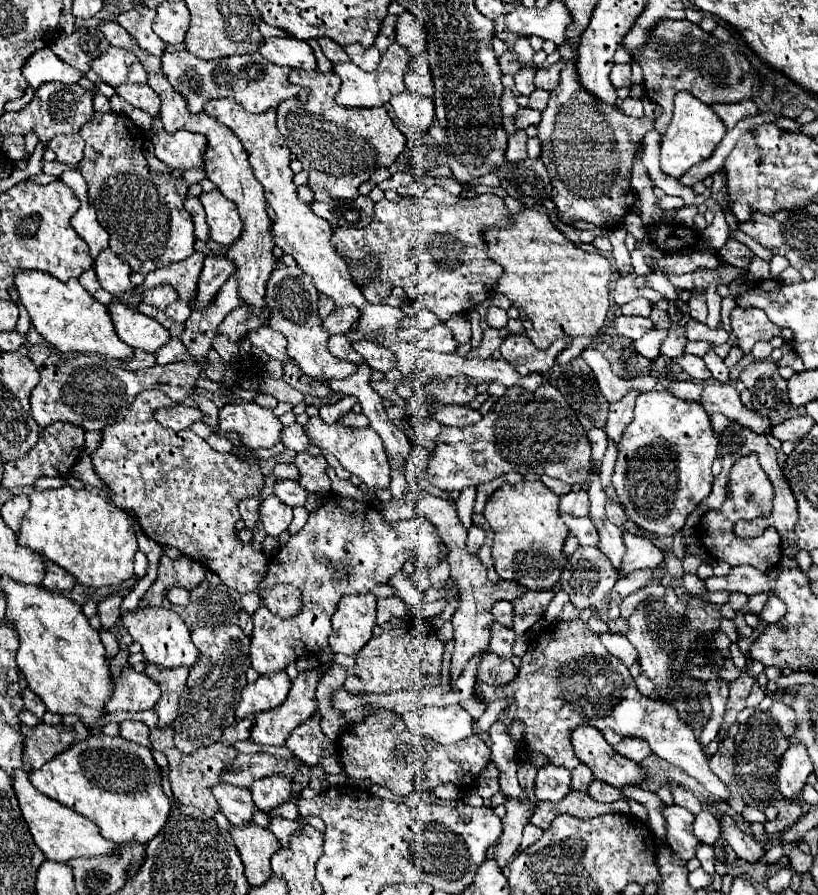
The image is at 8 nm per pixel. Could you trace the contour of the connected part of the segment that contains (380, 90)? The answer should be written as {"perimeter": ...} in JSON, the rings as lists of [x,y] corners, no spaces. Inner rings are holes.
{"perimeter":[[[396,42],[386,50],[386,54],[382,54],[382,60],[378,64],[378,68],[372,72],[372,74],[366,74],[362,72],[356,64],[352,62],[344,62],[344,64],[338,64],[334,66],[334,72],[338,72],[340,80],[342,80],[342,86],[340,86],[340,92],[336,94],[336,104],[340,106],[348,106],[348,108],[356,108],[356,106],[362,106],[362,108],[372,108],[372,106],[384,106],[390,102],[392,96],[396,94],[402,94],[406,90],[406,84],[404,84],[404,74],[408,70],[412,62],[412,54],[408,50],[402,50],[402,46],[398,46]]]}

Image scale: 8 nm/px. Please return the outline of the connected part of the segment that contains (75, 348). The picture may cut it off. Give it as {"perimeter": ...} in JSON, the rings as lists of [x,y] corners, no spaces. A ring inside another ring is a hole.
{"perimeter":[[[18,270],[14,276],[14,286],[20,294],[20,302],[26,306],[34,328],[42,334],[46,342],[56,346],[62,352],[92,352],[92,354],[104,354],[108,358],[124,360],[130,356],[132,348],[118,340],[118,334],[114,330],[114,322],[110,322],[110,312],[106,306],[102,306],[98,300],[94,300],[78,282],[78,278],[68,282],[58,282],[58,278],[50,278],[50,274],[42,274],[40,270]]]}

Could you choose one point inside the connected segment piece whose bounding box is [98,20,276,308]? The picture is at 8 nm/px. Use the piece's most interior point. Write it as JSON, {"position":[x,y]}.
{"position":[227,166]}

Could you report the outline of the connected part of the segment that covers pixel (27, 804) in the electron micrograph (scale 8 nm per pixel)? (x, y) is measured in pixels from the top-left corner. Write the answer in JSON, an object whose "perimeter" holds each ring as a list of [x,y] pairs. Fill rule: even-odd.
{"perimeter":[[[14,770],[12,786],[14,786],[16,798],[18,798],[22,816],[34,836],[34,842],[48,860],[66,862],[76,856],[102,856],[102,854],[112,854],[116,850],[114,842],[102,838],[102,834],[98,832],[98,826],[94,826],[94,822],[90,822],[88,818],[84,818],[80,814],[74,814],[72,810],[66,810],[66,806],[40,794],[32,786],[30,774],[26,770]]]}

